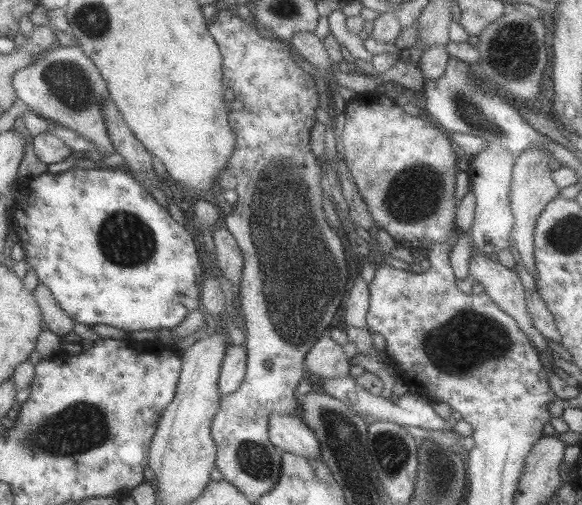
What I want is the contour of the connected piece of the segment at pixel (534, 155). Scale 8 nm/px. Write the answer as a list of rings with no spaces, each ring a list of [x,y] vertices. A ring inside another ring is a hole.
[[[528,147],[524,149],[518,157],[514,160],[511,183],[509,192],[509,203],[512,217],[514,219],[514,226],[512,227],[511,246],[516,249],[520,259],[524,263],[524,267],[528,274],[532,276],[534,282],[536,281],[536,271],[534,271],[534,256],[533,256],[533,231],[536,225],[538,215],[542,213],[542,209],[558,197],[558,187],[552,181],[552,171],[548,167],[548,151],[542,147]]]

